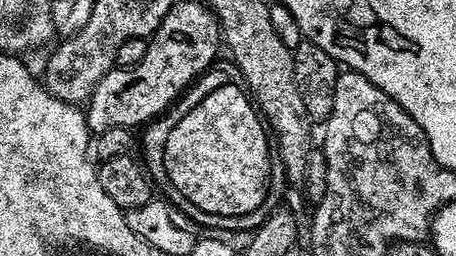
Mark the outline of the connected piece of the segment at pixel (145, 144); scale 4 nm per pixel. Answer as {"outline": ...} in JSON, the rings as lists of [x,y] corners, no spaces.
{"outline":[[[227,60],[225,64],[210,67],[207,71],[203,72],[201,76],[197,78],[188,88],[163,112],[160,116],[151,120],[143,129],[139,138],[139,148],[143,166],[147,173],[149,173],[150,181],[153,186],[160,192],[160,195],[169,201],[169,203],[175,205],[181,212],[191,216],[194,221],[197,216],[201,216],[201,210],[199,206],[195,206],[186,196],[180,193],[179,188],[171,182],[169,175],[167,174],[165,164],[165,148],[167,138],[170,137],[171,130],[182,121],[183,117],[191,112],[203,100],[208,94],[213,93],[220,84],[236,84],[238,85],[241,79],[241,72],[238,70],[237,65],[232,61]]]}

